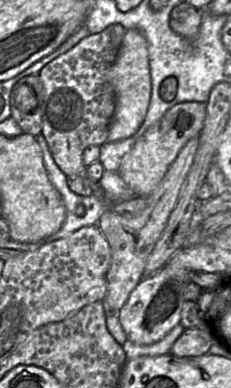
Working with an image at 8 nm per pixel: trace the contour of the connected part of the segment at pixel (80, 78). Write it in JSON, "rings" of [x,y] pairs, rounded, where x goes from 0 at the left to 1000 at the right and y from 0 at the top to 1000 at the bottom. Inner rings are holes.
{"rings":[[[481,62],[429,85],[394,85],[169,186],[190,232],[186,258],[169,268],[182,289],[177,343],[234,415],[290,456],[377,454],[355,410],[359,389],[381,376],[437,376],[463,366],[498,284],[498,237],[476,211],[476,175],[511,144],[541,77],[524,62]]]}

